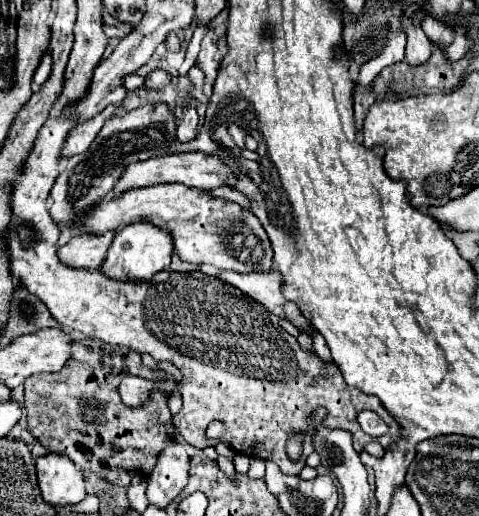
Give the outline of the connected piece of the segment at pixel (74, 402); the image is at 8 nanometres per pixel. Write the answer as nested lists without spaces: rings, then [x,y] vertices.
[[[87,338],[87,340],[77,340],[73,344],[73,356],[67,360],[67,364],[55,372],[55,374],[33,374],[31,378],[25,380],[25,408],[27,408],[27,430],[33,434],[35,440],[39,440],[49,452],[55,452],[55,454],[67,454],[77,468],[81,470],[91,470],[95,474],[99,474],[105,482],[109,484],[115,484],[115,486],[129,486],[131,484],[131,478],[133,476],[147,476],[151,474],[151,470],[155,468],[155,458],[167,448],[167,444],[173,442],[173,436],[175,436],[175,428],[171,424],[171,412],[169,412],[169,406],[167,406],[167,400],[161,392],[155,392],[151,396],[151,402],[143,408],[127,408],[121,398],[119,398],[119,392],[117,392],[117,386],[119,382],[125,378],[125,376],[141,376],[141,378],[147,378],[147,380],[157,380],[159,378],[159,372],[157,370],[149,370],[143,362],[141,362],[141,356],[129,348],[123,348],[123,346],[111,346],[107,342],[99,342],[99,340],[93,340],[93,338]]]

